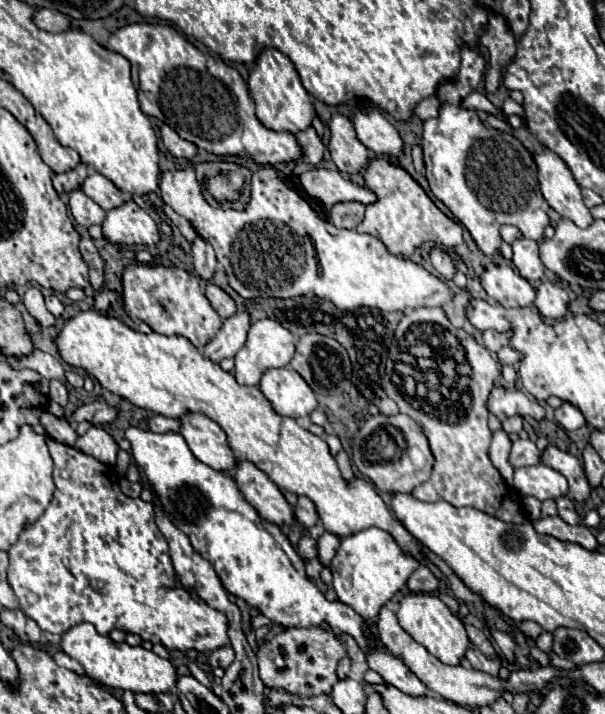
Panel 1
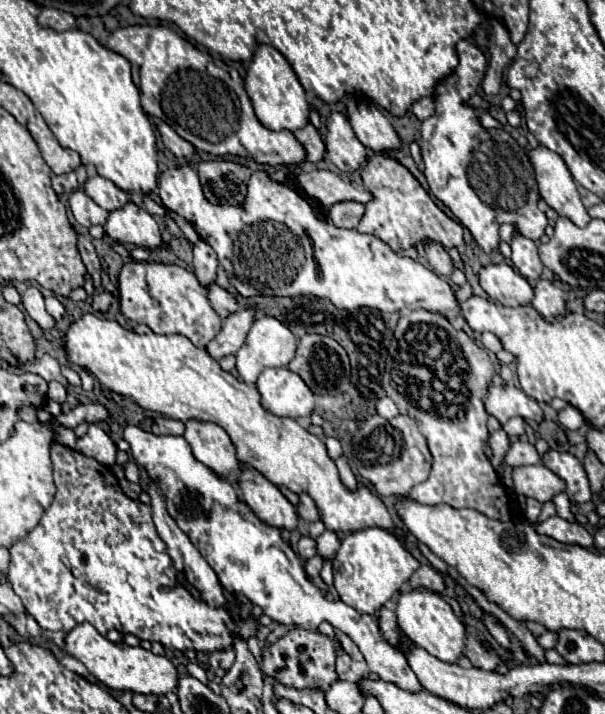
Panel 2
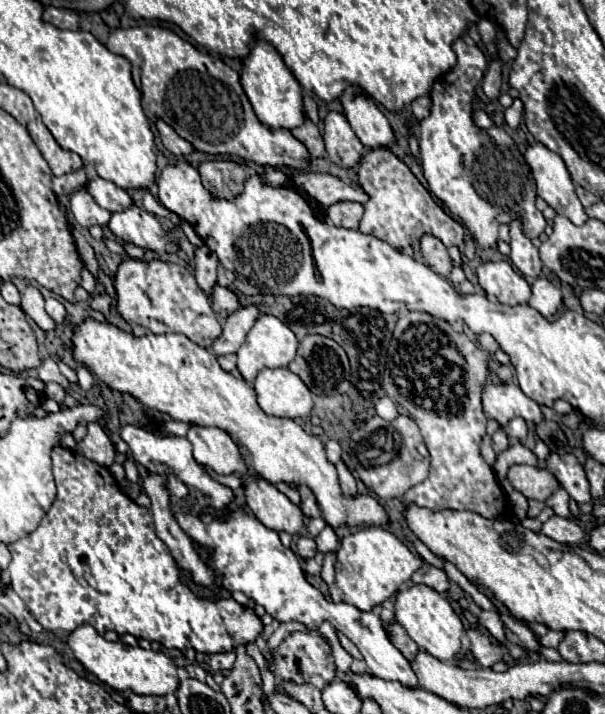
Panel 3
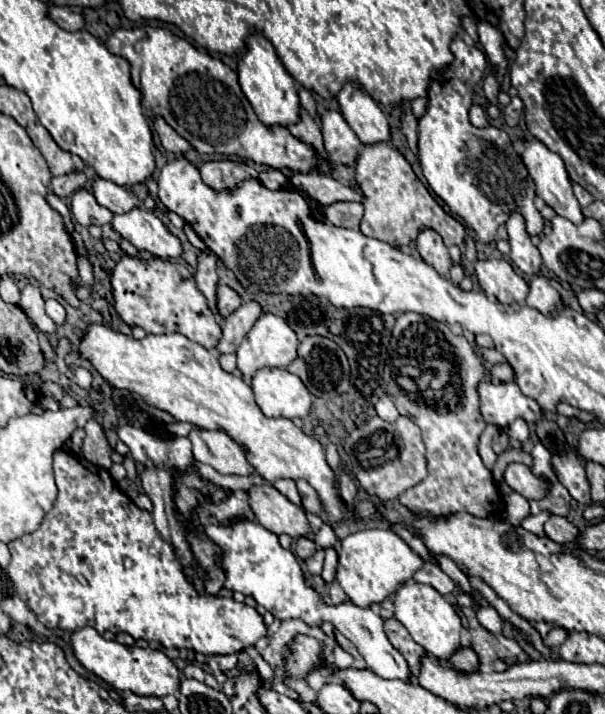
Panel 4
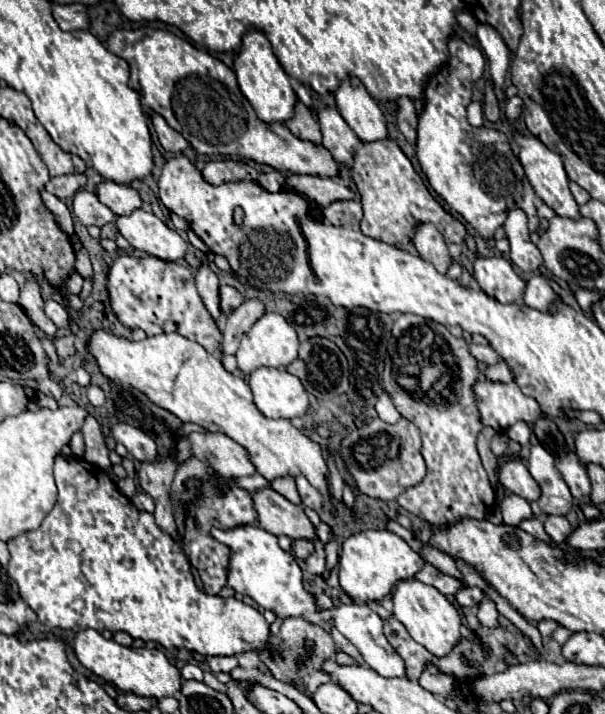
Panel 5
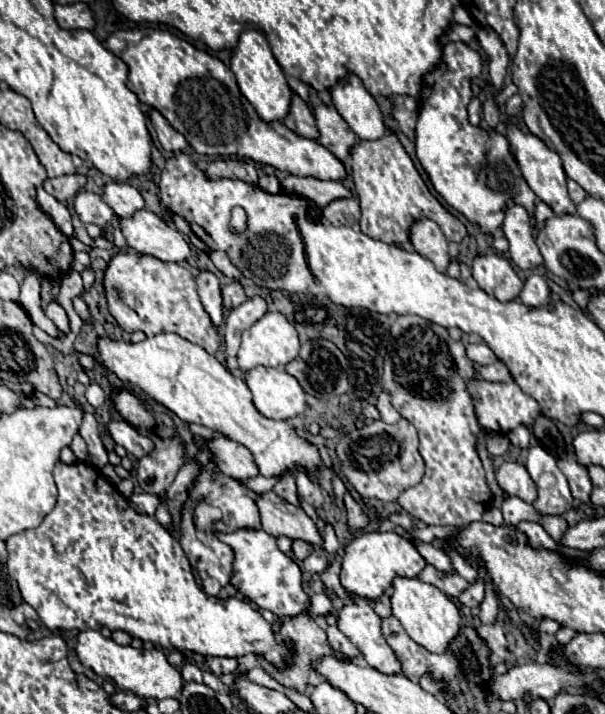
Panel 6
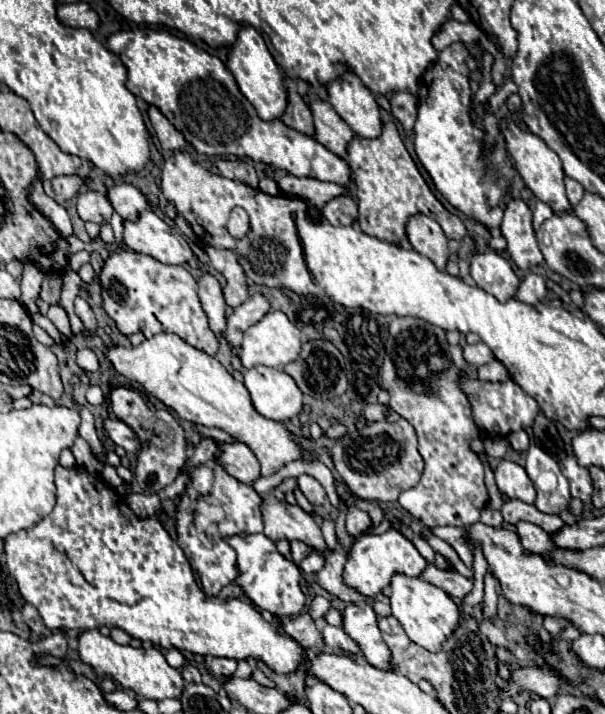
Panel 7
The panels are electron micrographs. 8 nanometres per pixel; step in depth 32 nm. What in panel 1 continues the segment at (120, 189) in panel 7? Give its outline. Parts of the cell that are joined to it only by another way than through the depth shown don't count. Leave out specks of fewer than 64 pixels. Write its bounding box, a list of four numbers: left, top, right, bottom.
[82,174,124,210]

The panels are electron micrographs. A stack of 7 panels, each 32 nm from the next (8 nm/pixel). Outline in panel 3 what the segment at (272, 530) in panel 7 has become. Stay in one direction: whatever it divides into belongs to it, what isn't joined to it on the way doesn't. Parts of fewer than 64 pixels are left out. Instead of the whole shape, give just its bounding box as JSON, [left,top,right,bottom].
[244,476,304,534]

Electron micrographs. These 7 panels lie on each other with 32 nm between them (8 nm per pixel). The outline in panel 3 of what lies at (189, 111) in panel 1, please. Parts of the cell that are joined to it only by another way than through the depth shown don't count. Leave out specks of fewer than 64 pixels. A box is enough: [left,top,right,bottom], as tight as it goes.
[106,26,310,170]

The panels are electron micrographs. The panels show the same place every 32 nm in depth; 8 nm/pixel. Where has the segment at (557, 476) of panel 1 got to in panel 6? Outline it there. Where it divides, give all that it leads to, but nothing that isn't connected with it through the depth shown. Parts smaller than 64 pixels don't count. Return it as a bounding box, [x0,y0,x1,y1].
[496,462,538,504]

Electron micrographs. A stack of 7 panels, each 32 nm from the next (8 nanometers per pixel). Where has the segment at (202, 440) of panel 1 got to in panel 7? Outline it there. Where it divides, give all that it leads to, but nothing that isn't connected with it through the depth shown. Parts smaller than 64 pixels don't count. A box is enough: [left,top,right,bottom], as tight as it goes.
[222,444,260,486]

